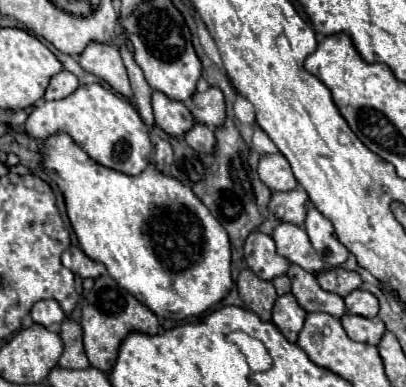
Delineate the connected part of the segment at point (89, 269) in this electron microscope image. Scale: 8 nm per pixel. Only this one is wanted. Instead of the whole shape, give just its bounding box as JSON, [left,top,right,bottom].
[61,246,105,278]

